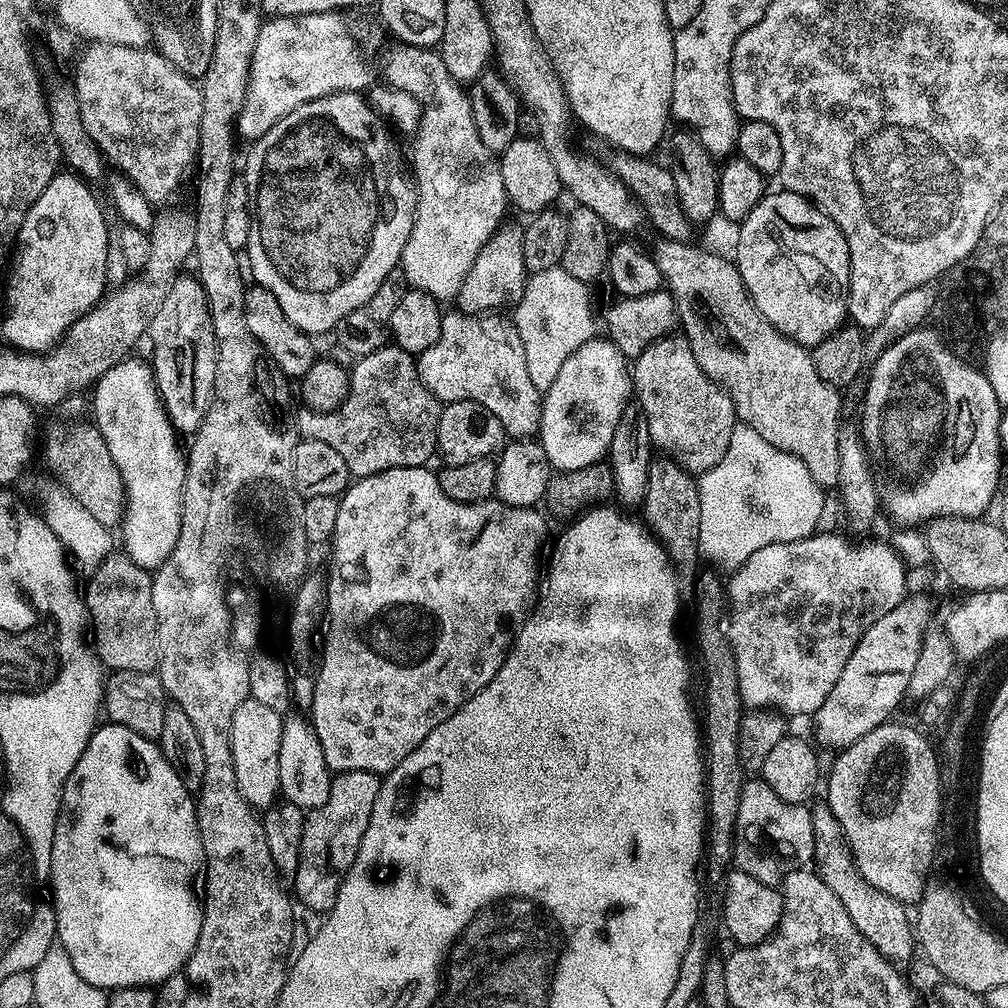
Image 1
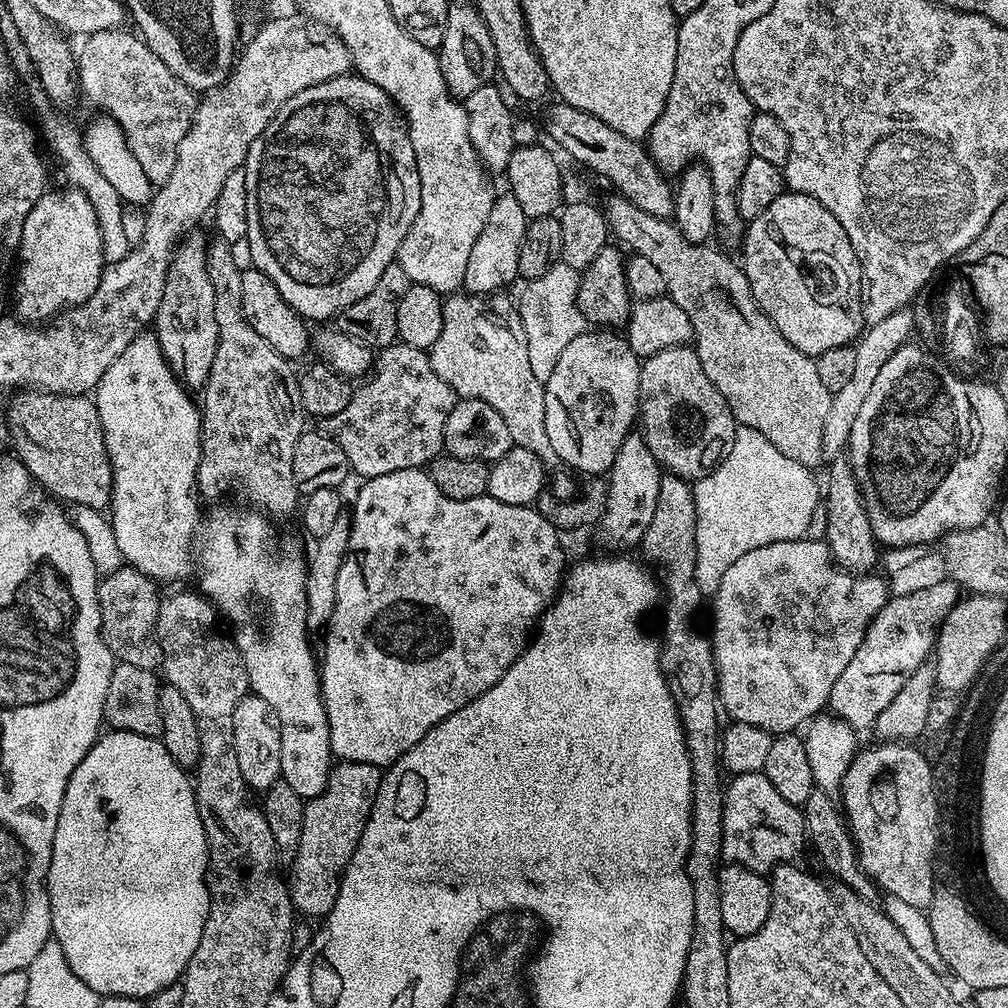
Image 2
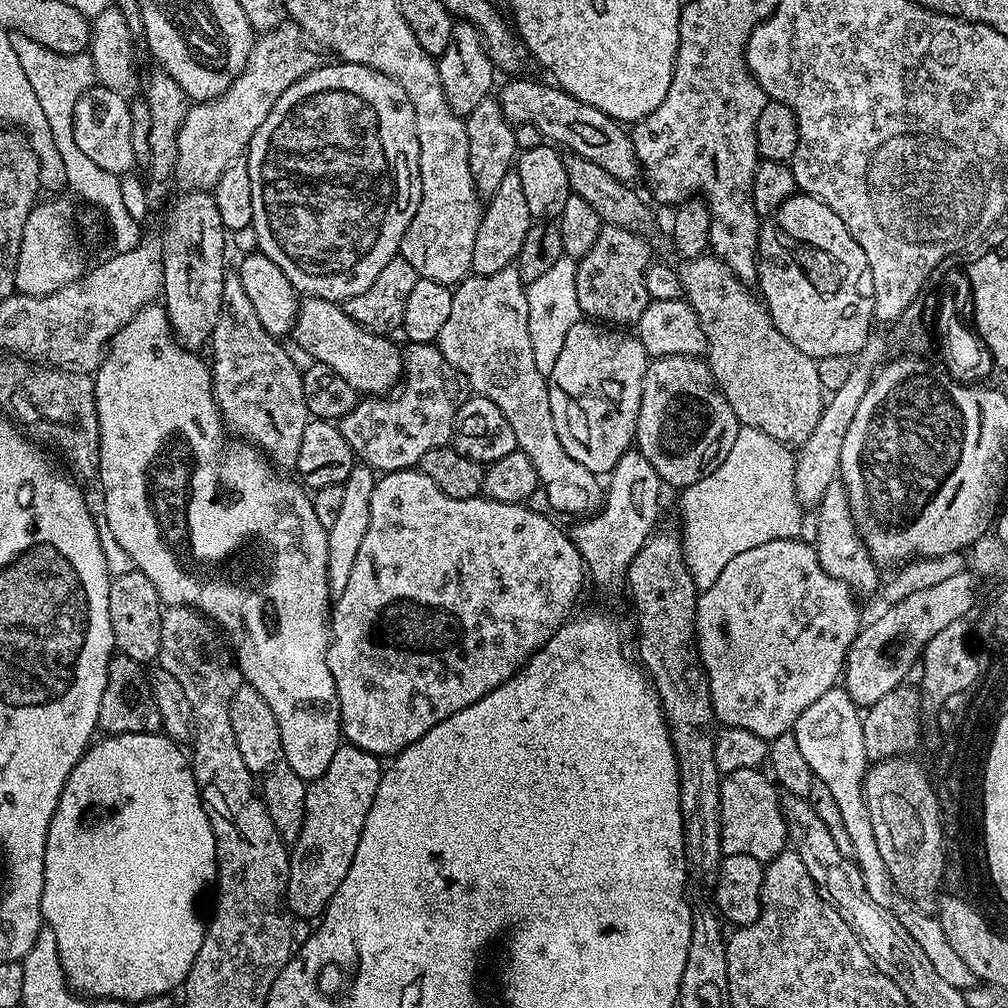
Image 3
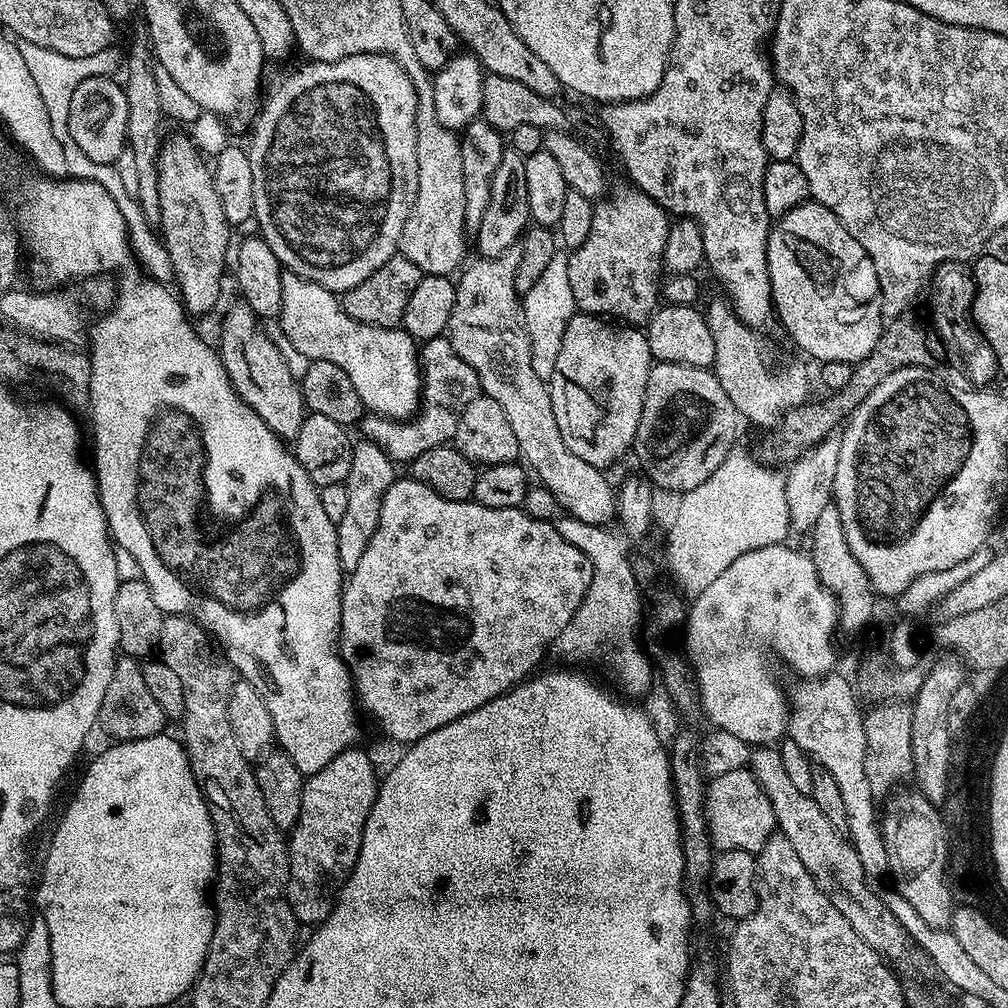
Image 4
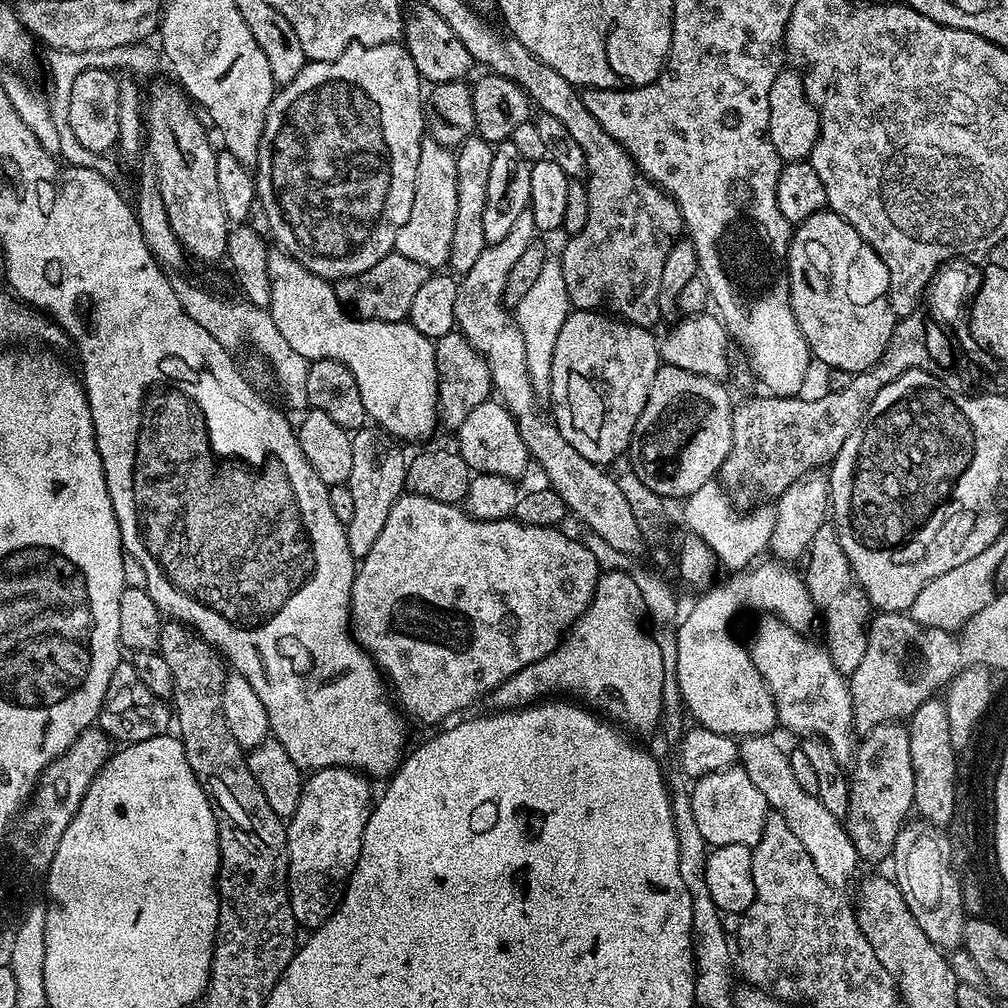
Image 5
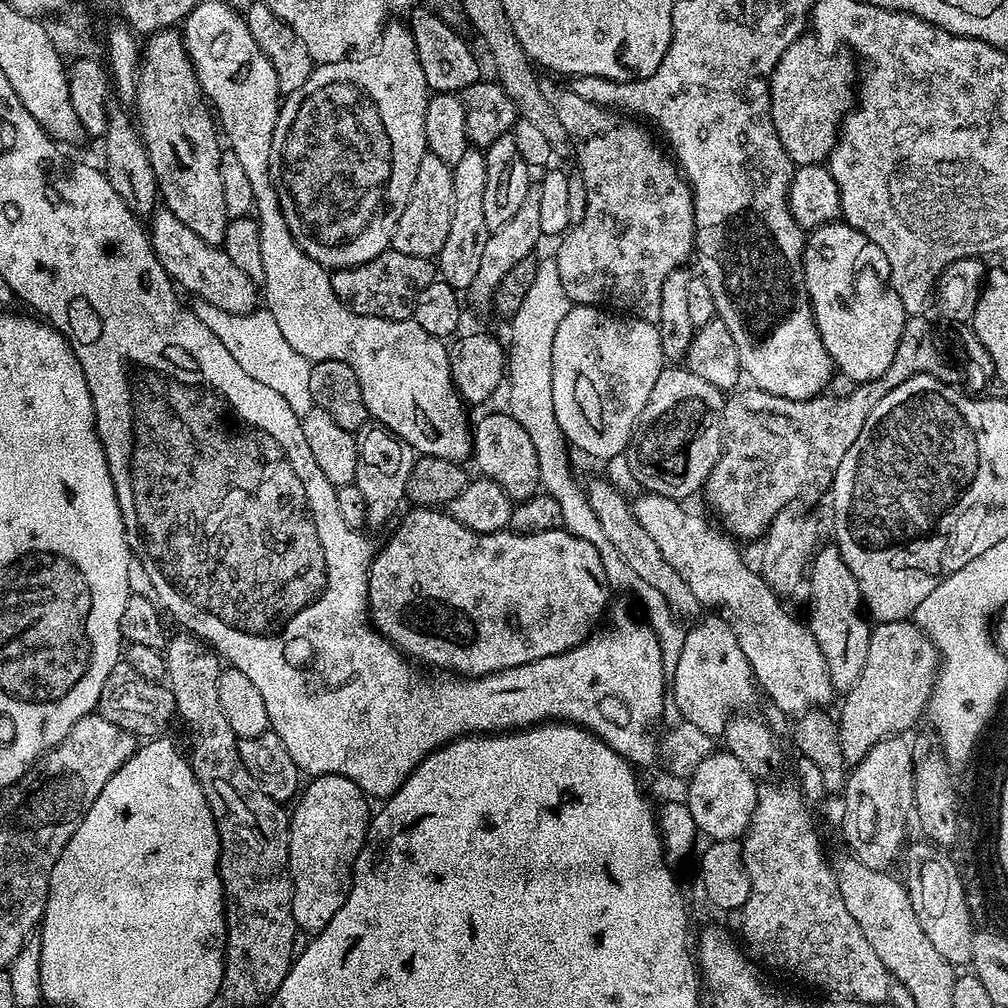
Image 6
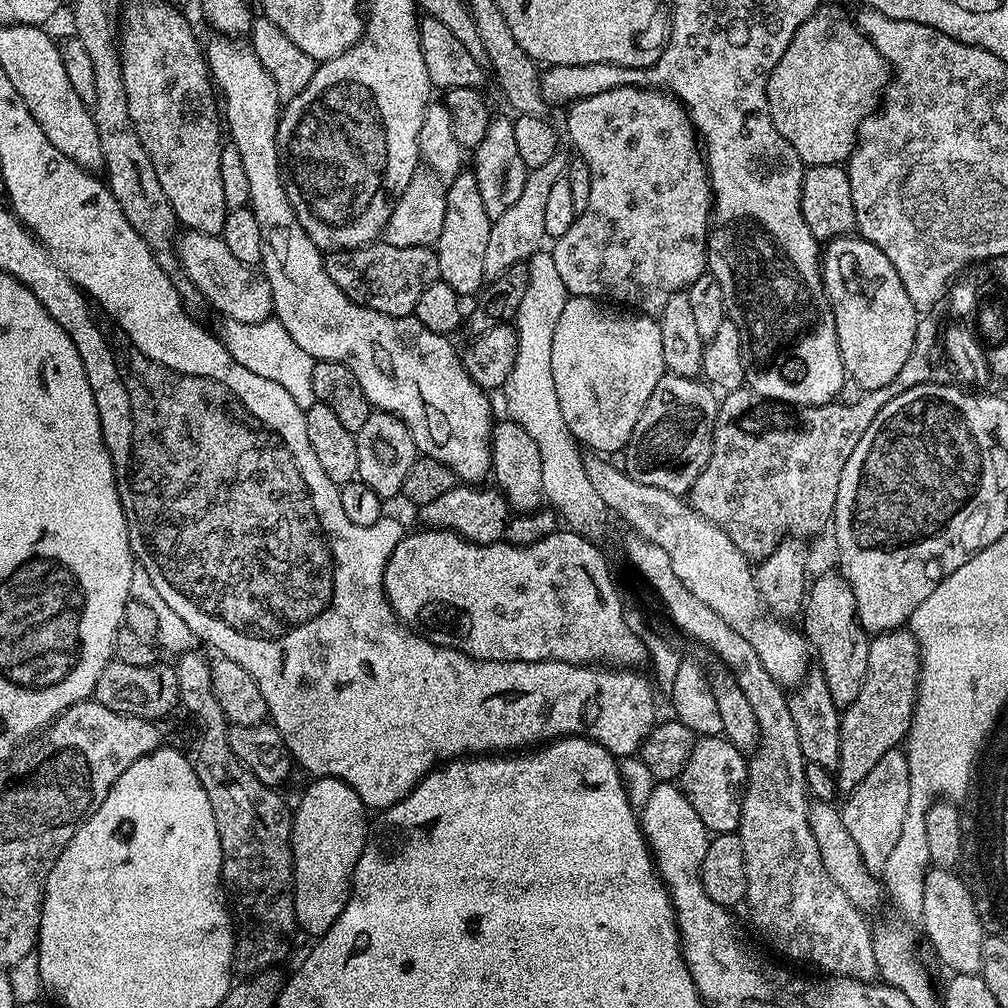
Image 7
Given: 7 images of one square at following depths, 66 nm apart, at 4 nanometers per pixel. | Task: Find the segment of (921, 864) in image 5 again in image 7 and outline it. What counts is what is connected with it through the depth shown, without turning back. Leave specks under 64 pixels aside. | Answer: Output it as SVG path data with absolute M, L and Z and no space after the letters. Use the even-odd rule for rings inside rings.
M932 866L924 873L922 910L918 923L924 927L924 936L936 956L949 969L949 973L979 973L982 966L982 946L986 935L975 909L974 898L955 871Z

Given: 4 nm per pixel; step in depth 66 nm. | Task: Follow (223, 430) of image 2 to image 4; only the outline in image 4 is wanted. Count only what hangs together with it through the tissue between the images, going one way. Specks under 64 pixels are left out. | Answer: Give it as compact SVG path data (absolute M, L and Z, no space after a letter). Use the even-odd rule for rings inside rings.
M237 302L224 316L220 324L220 360L228 375L228 380L236 395L244 399L266 422L266 426L275 436L294 438L302 426L306 415L304 396L300 393L298 380L292 376L286 360L279 352L275 339L260 329L261 321L250 310L250 306Z

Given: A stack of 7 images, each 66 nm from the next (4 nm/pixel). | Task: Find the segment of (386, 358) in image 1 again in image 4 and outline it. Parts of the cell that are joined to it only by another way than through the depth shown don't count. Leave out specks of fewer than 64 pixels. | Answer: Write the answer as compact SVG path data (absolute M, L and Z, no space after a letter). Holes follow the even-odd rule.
M447 335L435 336L419 345L420 374L422 377L422 407L411 422L386 420L375 414L365 415L358 425L363 439L378 445L393 462L411 462L426 450L445 447L458 430L460 412L474 398L481 396L480 376L452 349Z

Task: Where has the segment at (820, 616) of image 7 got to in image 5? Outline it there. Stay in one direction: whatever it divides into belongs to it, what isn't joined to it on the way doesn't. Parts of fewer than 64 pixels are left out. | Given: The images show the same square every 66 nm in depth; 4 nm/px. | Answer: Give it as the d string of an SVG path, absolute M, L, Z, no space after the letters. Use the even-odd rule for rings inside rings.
M825 522L818 526L806 553L807 560L808 565L802 568L802 575L822 620L824 616L823 647L833 666L845 678L851 678L866 655L868 621L874 609L868 602L868 595L856 581L854 570L846 558L846 550L842 550L842 542L838 542L835 524Z

